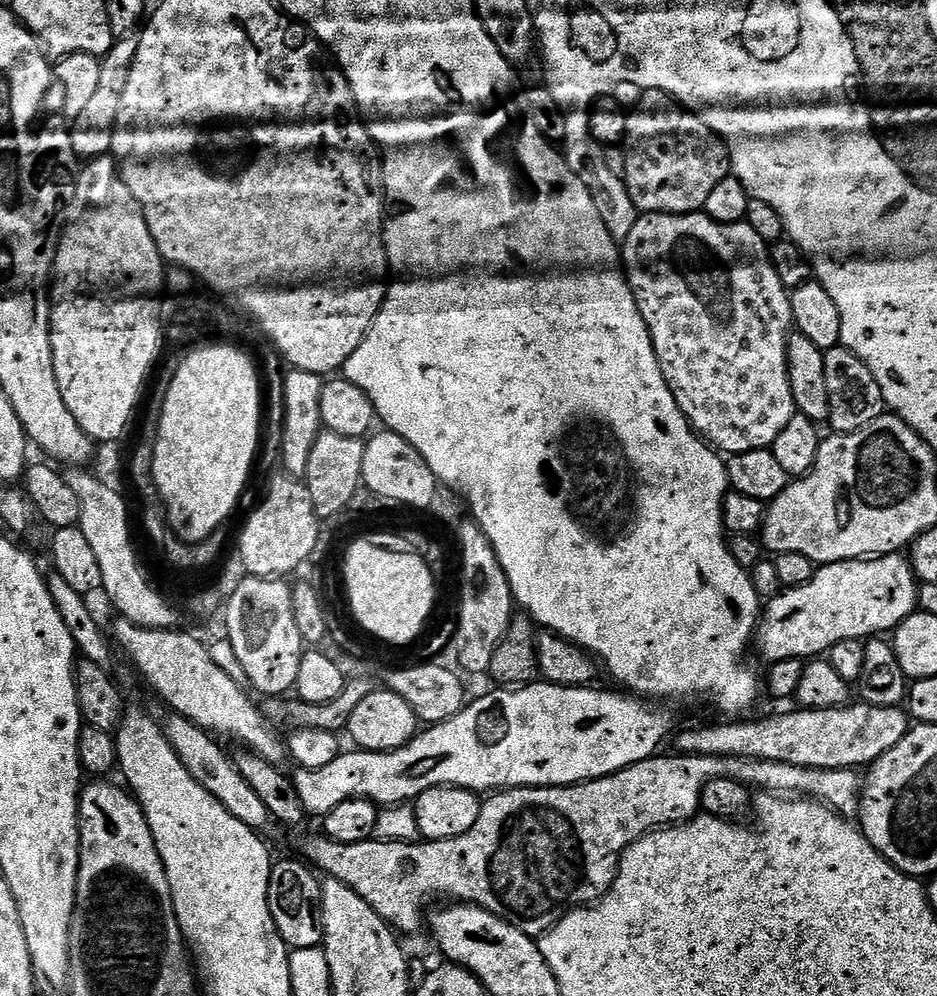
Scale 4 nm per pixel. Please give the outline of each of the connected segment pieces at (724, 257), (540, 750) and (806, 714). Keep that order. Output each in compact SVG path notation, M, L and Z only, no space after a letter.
M703 210L690 214L646 212L637 215L634 230L630 230L630 234L622 242L622 268L627 275L628 284L632 287L638 310L650 330L658 366L662 366L662 374L666 378L682 414L688 419L688 423L713 449L719 450L721 453L728 452L727 454L738 456L743 452L762 450L763 448L771 449L772 444L790 426L790 422L798 413L788 373L788 337L794 331L792 298L789 289L782 286L782 278L778 278L778 270L774 270L770 245L762 238L758 238L754 226L750 226L746 222L723 224L710 218Z
M547 682L527 684L525 688L492 691L496 692L488 692L485 696L478 697L473 704L472 701L465 703L462 711L454 714L454 718L450 718L441 724L425 727L423 731L408 743L407 748L399 748L393 752L345 751L334 762L330 762L330 766L322 766L322 770L299 769L295 773L297 776L293 775L291 777L291 782L293 787L296 788L296 794L304 807L305 813L309 817L316 816L316 818L322 818L326 814L330 814L330 810L334 810L334 806L342 806L342 802L346 802L347 800L370 800L377 806L408 804L409 802L414 802L423 792L431 788L465 788L467 792L477 794L495 794L501 790L510 788L568 788L571 784L585 784L591 780L612 776L614 773L626 770L638 762L649 760L649 758L657 755L661 751L660 743L668 735L670 735L669 737L673 735L671 714L663 712L660 709L663 707L657 706L652 702L645 702L643 699L637 698L632 694L621 694L619 691L616 691L617 693L599 692L596 686L567 688L566 686L558 686L557 684L549 684Z
M849 702L842 708L795 711L768 716L765 720L740 718L728 722L725 728L688 728L675 737L675 751L685 756L737 756L807 768L860 770L873 764L886 750L898 746L910 727L910 717L903 707L882 708Z

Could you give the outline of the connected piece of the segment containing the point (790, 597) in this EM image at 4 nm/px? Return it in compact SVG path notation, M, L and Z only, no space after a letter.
M893 554L866 560L847 560L817 567L814 578L797 588L784 588L773 600L763 605L754 637L768 662L803 660L819 657L838 642L867 641L891 633L918 608L918 581L911 563L903 555Z

